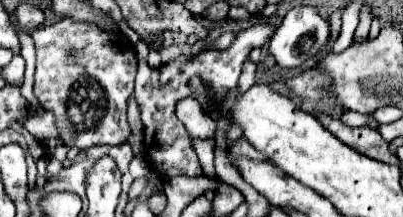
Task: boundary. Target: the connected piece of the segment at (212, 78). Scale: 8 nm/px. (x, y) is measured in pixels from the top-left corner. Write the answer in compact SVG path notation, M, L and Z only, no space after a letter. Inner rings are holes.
M269 22L251 26L247 30L237 32L233 44L227 50L203 50L197 56L179 56L171 68L151 70L147 62L139 62L139 72L135 78L135 102L139 106L141 120L145 126L145 158L157 174L161 174L165 180L173 176L201 174L199 158L193 148L193 138L189 136L189 132L185 132L185 126L175 116L177 102L193 96L193 92L189 92L189 80L197 76L205 80L205 84L209 84L209 92L213 92L213 96L225 96L225 92L237 86L237 70L241 70L245 56L255 46L267 44L273 32L275 28Z

